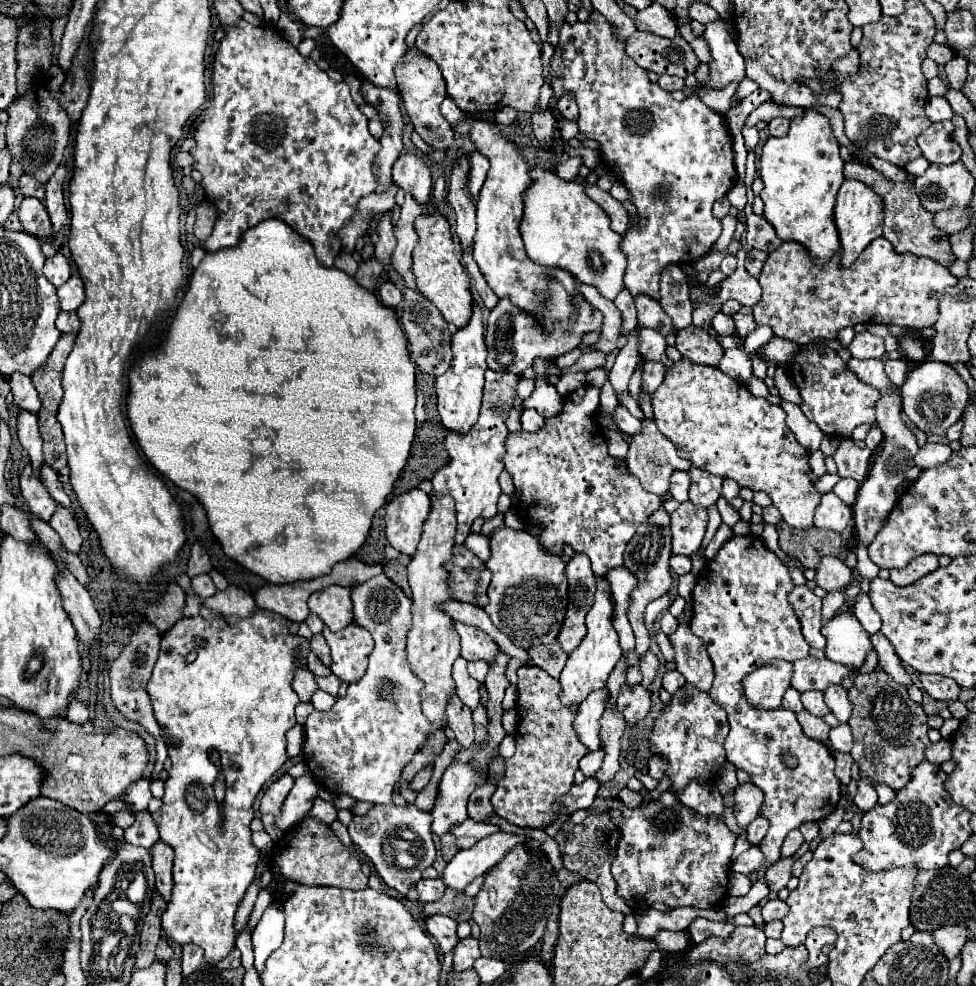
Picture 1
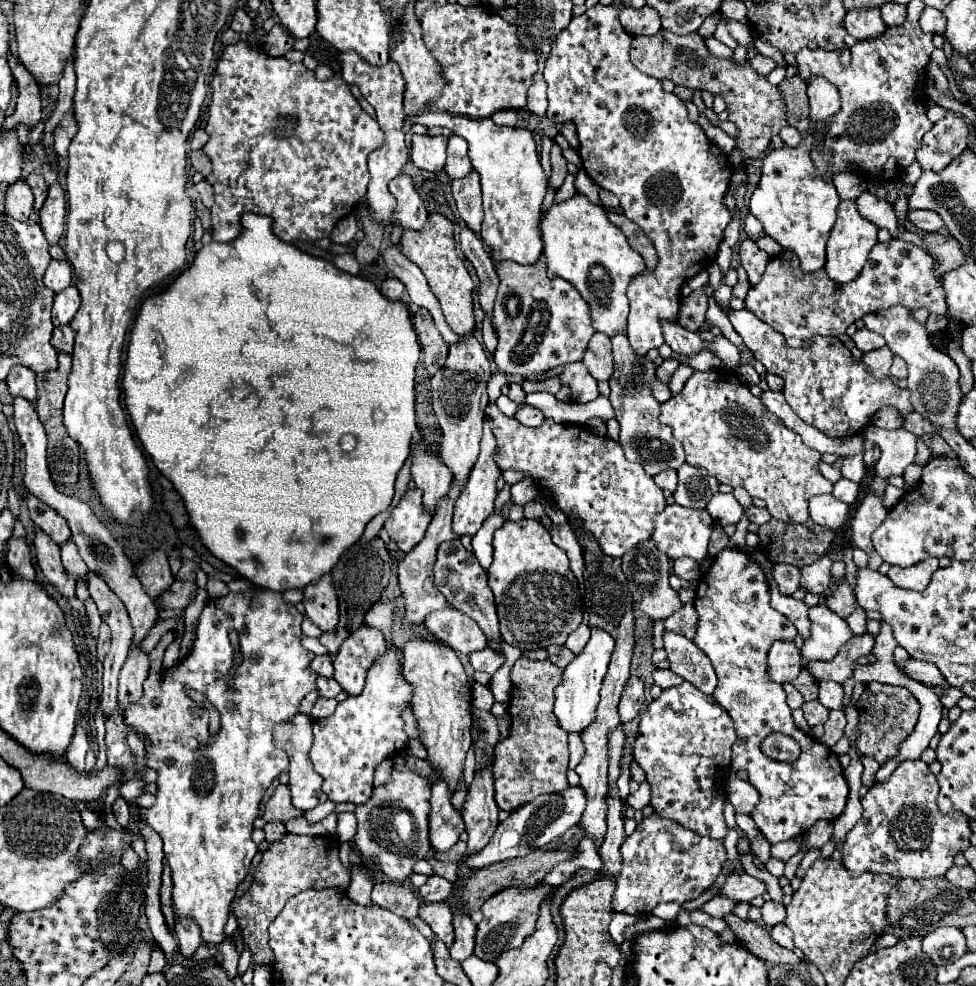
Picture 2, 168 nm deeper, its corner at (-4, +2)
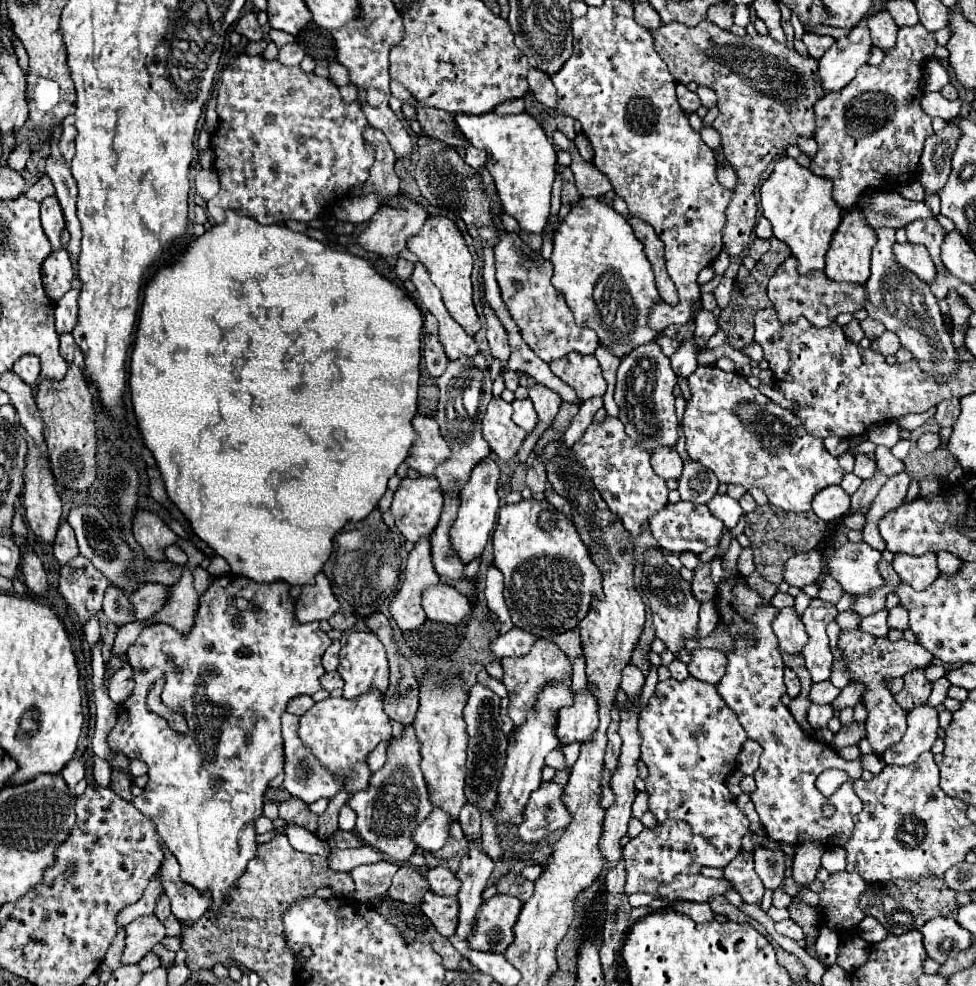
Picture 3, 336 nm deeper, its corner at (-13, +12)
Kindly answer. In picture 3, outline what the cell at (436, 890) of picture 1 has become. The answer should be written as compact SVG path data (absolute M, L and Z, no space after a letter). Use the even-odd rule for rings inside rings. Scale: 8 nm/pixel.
M436 866L436 868L428 870L426 876L430 882L430 890L440 896L456 896L460 890L458 878L444 866Z

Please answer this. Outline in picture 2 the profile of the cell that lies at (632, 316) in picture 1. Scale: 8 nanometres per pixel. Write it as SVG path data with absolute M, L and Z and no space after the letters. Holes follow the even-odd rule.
M617 332L611 338L613 342L613 358L615 358L615 372L609 380L611 394L609 400L615 408L617 420L621 424L619 444L625 450L625 456L631 462L643 464L649 476L657 476L661 470L679 468L685 462L685 452L677 440L673 440L673 430L659 422L659 402L653 398L649 390L649 382L655 378L655 364L647 358L637 358L631 348L625 332Z

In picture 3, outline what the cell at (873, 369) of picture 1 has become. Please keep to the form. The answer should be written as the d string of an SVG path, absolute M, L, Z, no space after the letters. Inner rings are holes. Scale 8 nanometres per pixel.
M884 332L880 338L874 338L872 340L872 350L880 352L882 356L888 356L888 354L896 354L900 348L900 340L894 332Z

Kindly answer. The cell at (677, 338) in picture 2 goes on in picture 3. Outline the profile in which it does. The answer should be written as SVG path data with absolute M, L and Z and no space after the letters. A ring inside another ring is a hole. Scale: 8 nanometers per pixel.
M694 340L682 342L678 352L670 358L670 366L672 366L676 376L688 378L690 374L694 374L694 370L696 370L696 352L698 352L698 348L694 346Z

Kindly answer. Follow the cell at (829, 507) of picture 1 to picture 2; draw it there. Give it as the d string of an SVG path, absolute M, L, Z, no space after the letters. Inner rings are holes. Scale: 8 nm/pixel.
M821 494L809 500L809 516L815 524L837 530L845 526L849 518L849 506L837 500L833 494Z

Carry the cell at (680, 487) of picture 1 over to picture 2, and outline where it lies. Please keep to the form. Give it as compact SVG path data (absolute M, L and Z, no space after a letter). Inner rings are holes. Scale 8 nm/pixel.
M665 470L665 472L657 474L653 480L655 480L655 484L657 484L659 488L663 488L663 490L675 492L675 488L677 488L677 472L675 472L675 470Z

